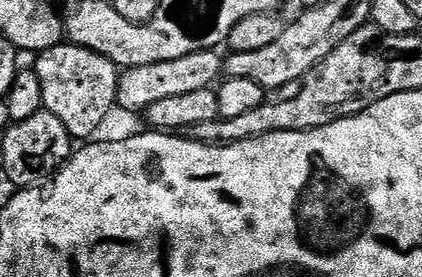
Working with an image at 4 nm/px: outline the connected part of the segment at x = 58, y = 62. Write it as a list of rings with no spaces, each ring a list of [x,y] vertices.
[[[71,44],[39,51],[35,58],[34,69],[42,83],[44,109],[66,124],[66,132],[73,140],[91,139],[116,106],[121,71],[106,56]]]

